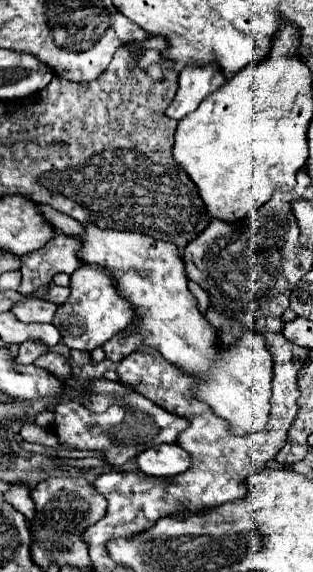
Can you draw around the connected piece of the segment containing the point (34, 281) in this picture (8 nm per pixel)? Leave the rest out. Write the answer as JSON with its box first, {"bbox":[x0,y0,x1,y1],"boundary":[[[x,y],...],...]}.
{"bbox":[18,235,82,297],"boundary":[[[56,235],[42,249],[24,255],[22,261],[22,283],[18,293],[30,297],[42,285],[50,285],[56,273],[72,273],[82,263],[78,263],[78,239],[70,235]]]}

